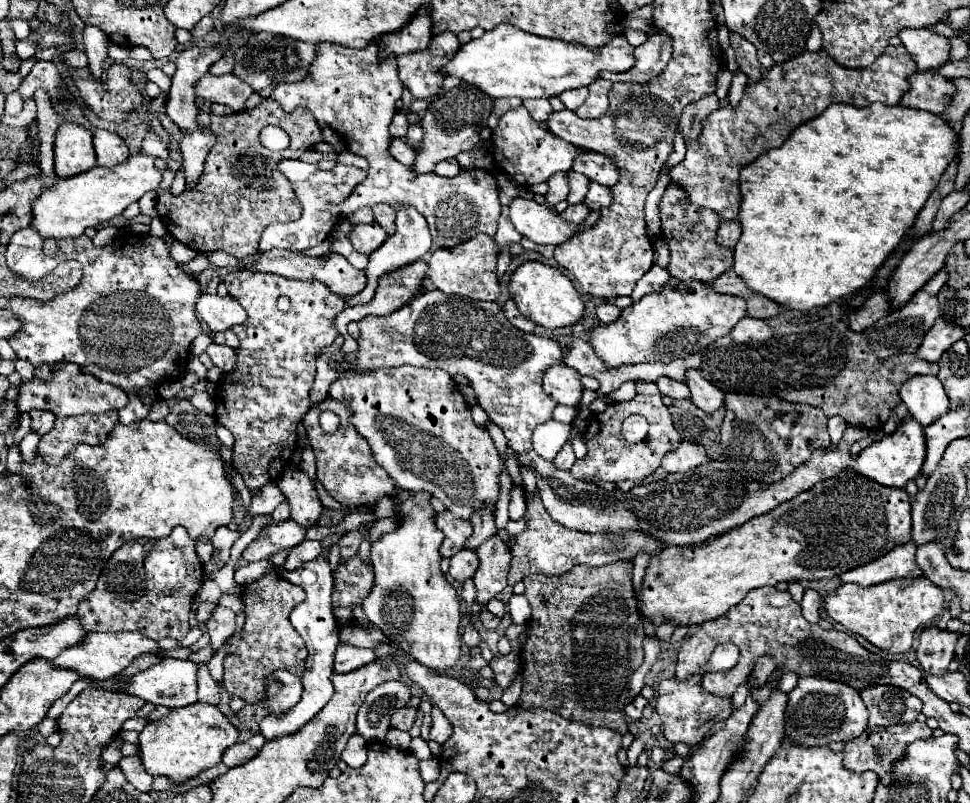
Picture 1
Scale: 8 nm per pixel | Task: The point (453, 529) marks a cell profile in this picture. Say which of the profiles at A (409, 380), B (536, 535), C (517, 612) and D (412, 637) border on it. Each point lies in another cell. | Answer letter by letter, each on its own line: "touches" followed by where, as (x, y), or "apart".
A: touches (456, 515)
B: apart
C: apart
D: touches (443, 533)

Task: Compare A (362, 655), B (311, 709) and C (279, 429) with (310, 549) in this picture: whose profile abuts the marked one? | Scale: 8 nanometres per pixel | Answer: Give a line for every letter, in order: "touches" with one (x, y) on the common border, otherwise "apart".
A: apart
B: touches (306, 561)
C: apart

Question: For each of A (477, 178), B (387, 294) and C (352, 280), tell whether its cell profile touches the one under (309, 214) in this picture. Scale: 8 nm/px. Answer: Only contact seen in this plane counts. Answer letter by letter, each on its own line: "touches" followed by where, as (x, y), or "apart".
A: touches (351, 194)
B: apart
C: touches (280, 248)

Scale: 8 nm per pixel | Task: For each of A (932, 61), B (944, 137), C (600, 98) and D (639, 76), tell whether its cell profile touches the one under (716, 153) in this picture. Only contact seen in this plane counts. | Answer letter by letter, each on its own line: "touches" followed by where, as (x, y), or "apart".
A: touches (910, 56)
B: touches (792, 133)
C: apart
D: apart

